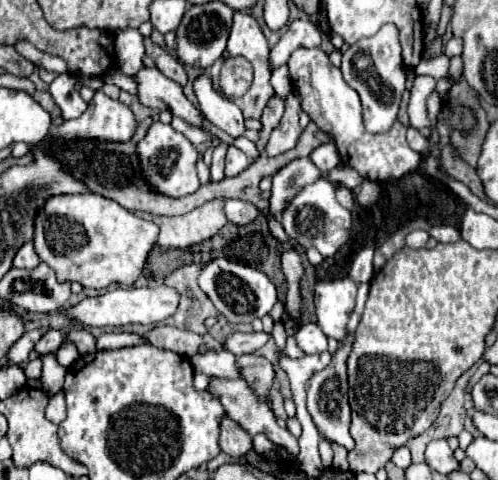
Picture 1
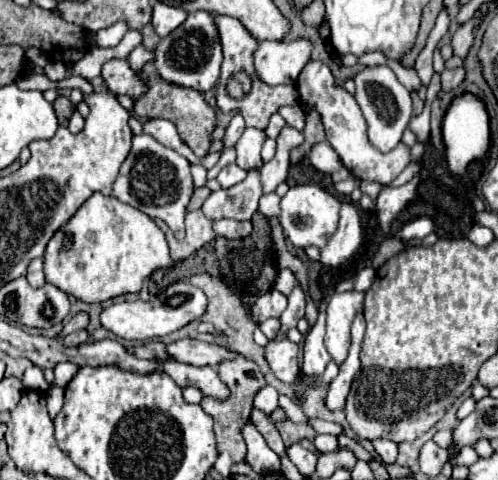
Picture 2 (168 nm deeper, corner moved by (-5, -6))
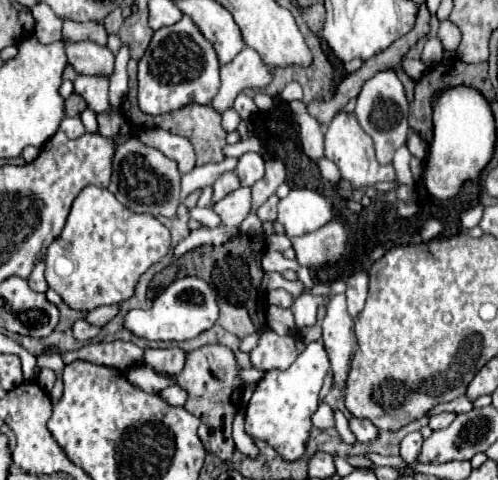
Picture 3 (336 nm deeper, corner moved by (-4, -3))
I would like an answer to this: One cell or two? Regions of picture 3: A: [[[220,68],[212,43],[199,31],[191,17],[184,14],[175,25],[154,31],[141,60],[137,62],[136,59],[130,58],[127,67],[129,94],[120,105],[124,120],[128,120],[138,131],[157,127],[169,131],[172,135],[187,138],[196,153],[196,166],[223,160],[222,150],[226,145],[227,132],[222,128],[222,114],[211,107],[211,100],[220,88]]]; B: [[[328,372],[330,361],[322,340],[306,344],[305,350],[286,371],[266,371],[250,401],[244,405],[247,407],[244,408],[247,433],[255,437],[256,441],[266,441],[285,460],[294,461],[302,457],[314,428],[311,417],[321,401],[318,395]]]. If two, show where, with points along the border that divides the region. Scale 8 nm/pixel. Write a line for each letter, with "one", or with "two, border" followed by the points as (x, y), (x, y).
A: two, border (138, 62), (137, 104), (145, 112), (149, 114), (163, 114), (188, 102), (210, 104)
B: one

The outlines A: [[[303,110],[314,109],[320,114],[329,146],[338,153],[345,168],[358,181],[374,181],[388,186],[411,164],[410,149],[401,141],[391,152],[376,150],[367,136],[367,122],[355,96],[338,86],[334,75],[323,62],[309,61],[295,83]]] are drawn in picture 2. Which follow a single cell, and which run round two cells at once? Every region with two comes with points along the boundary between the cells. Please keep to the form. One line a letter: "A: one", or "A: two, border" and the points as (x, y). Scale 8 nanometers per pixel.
A: one

